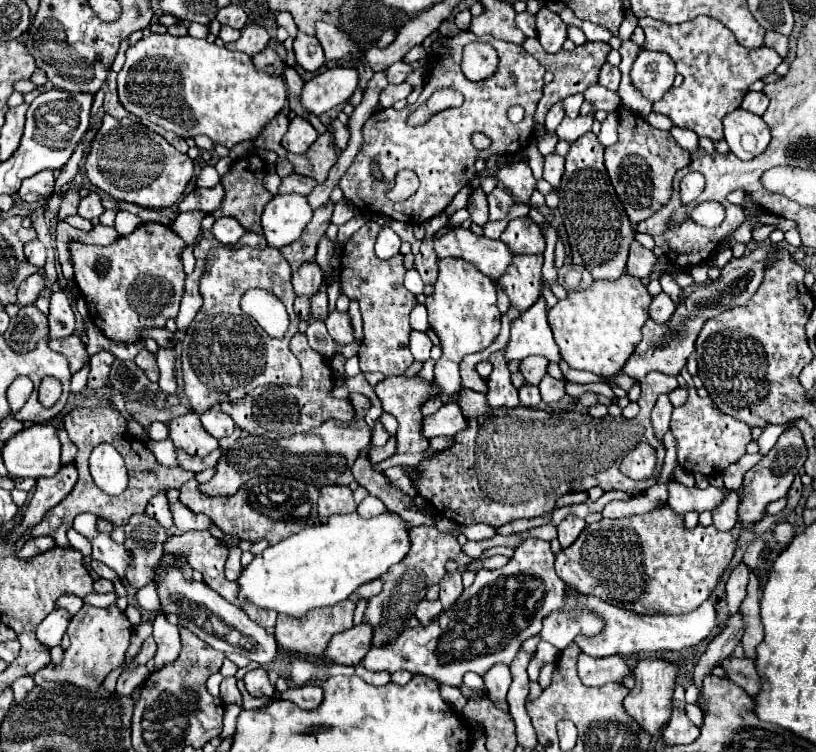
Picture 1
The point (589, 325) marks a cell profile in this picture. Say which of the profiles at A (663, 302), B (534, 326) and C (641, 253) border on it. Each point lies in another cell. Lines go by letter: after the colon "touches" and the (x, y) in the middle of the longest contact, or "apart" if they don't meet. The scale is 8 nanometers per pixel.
A: touches (648, 308)
B: touches (552, 335)
C: touches (632, 275)

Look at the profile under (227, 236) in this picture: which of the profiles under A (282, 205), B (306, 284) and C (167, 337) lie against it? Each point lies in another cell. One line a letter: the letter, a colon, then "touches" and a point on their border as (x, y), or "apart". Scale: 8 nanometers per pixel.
A: apart
B: apart
C: apart

